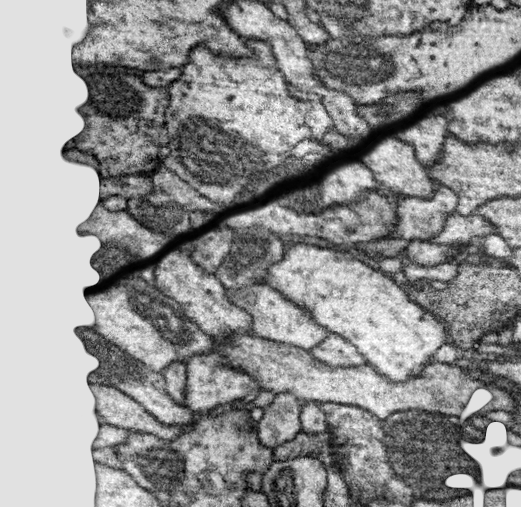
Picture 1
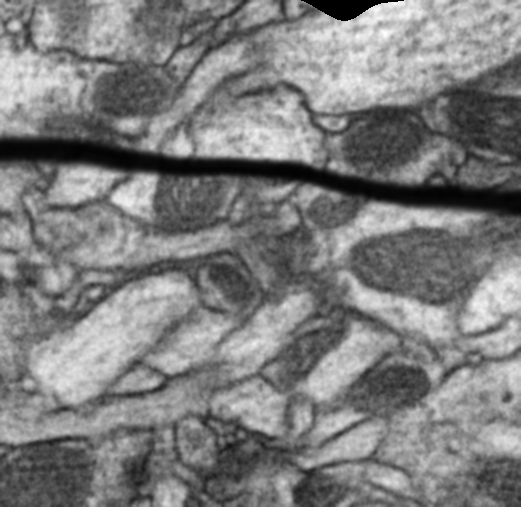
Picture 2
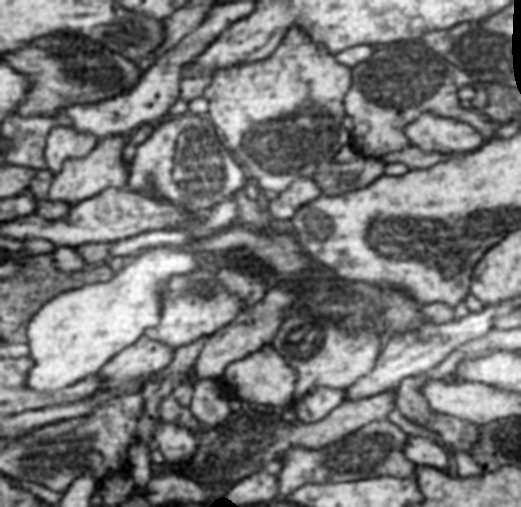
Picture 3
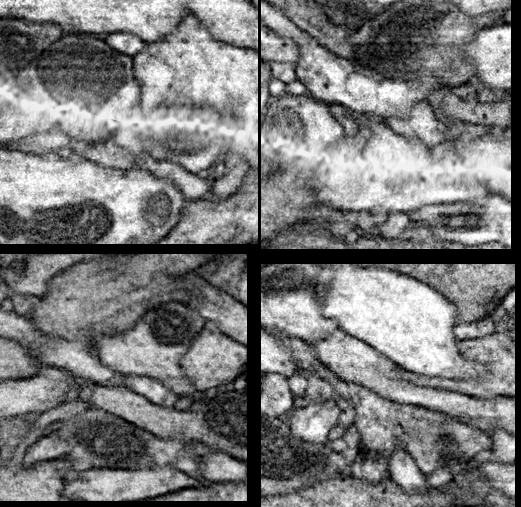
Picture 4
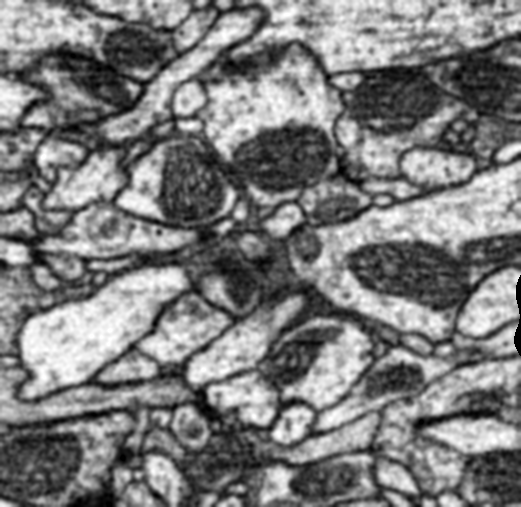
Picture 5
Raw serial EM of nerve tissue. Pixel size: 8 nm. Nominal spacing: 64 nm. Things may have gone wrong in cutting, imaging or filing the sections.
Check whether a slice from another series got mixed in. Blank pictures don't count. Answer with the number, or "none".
none

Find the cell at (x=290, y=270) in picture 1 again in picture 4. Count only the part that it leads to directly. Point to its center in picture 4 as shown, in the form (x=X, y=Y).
(x=407, y=319)

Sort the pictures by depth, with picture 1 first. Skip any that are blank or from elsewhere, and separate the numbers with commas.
1, 2, 5, 3, 4

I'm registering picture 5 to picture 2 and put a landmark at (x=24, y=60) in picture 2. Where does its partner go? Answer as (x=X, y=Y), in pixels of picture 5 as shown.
(x=38, y=14)

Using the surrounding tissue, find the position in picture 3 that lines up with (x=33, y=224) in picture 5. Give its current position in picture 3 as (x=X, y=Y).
(x=45, y=214)

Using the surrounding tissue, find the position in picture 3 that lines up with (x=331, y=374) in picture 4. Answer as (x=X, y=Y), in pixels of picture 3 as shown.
(x=150, y=383)

